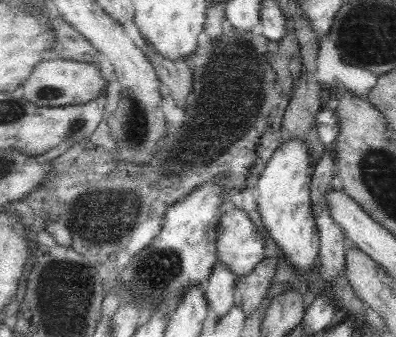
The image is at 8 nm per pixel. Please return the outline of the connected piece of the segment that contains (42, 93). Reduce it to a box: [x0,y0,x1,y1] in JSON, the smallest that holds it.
[21,56,107,107]

